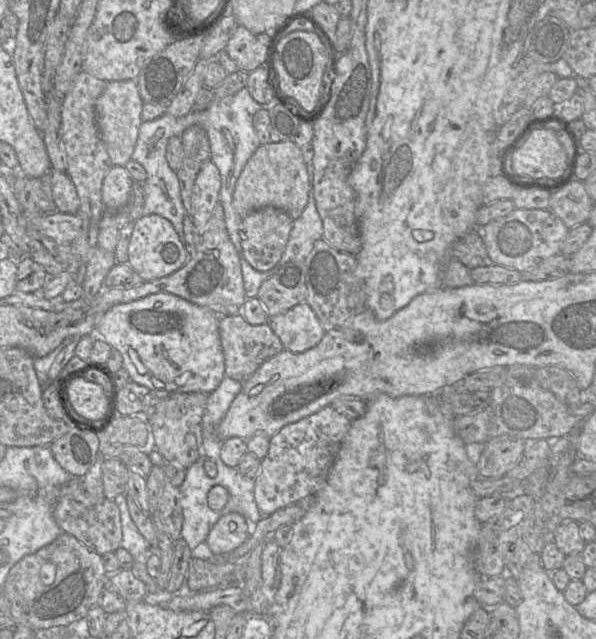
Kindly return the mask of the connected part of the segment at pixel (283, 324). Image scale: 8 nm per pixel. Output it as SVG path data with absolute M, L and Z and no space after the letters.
M306 302L271 317L270 326L280 338L284 349L294 353L315 347L326 332L315 312Z

